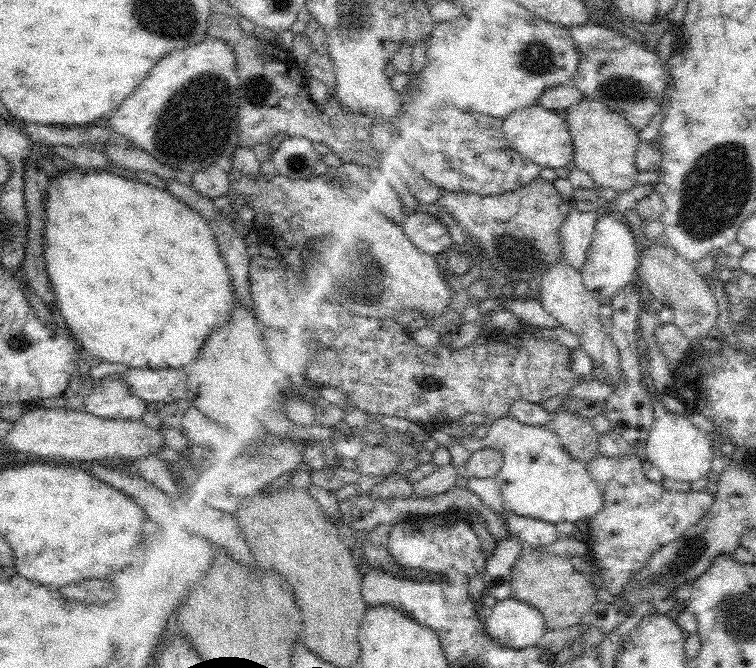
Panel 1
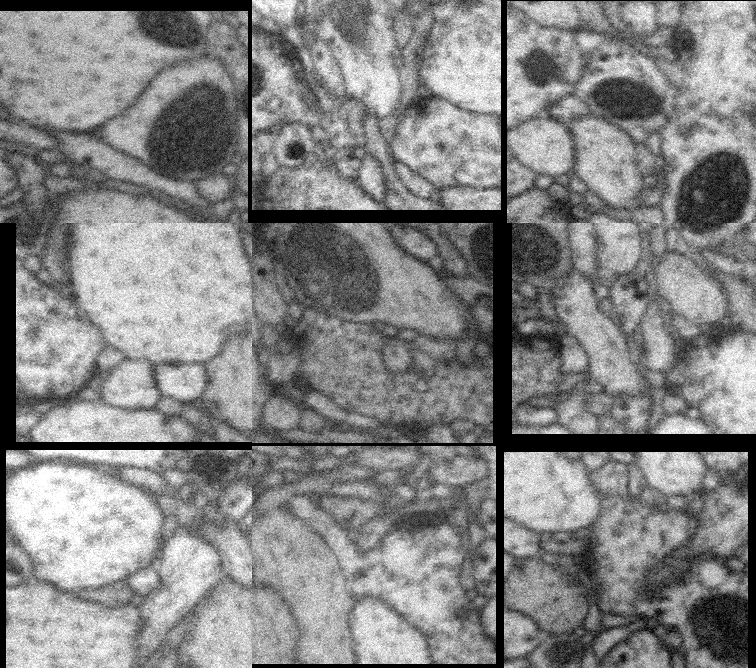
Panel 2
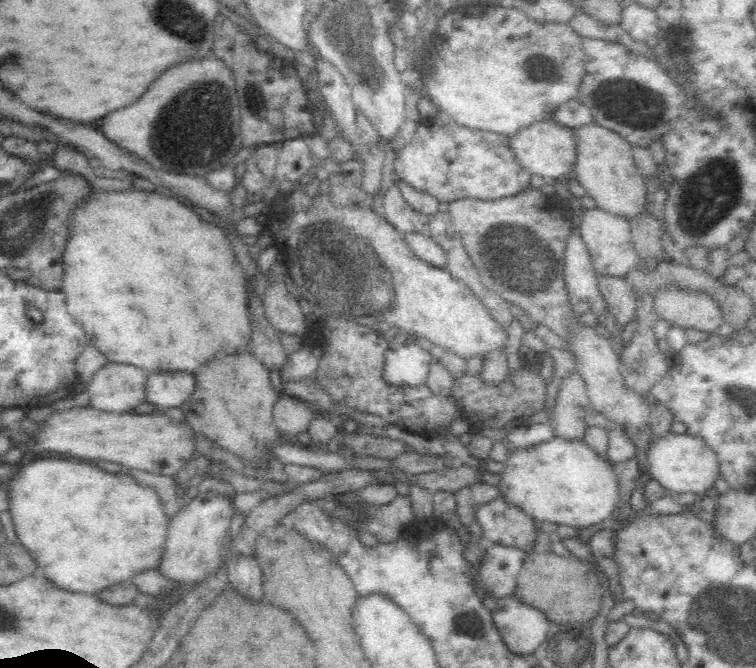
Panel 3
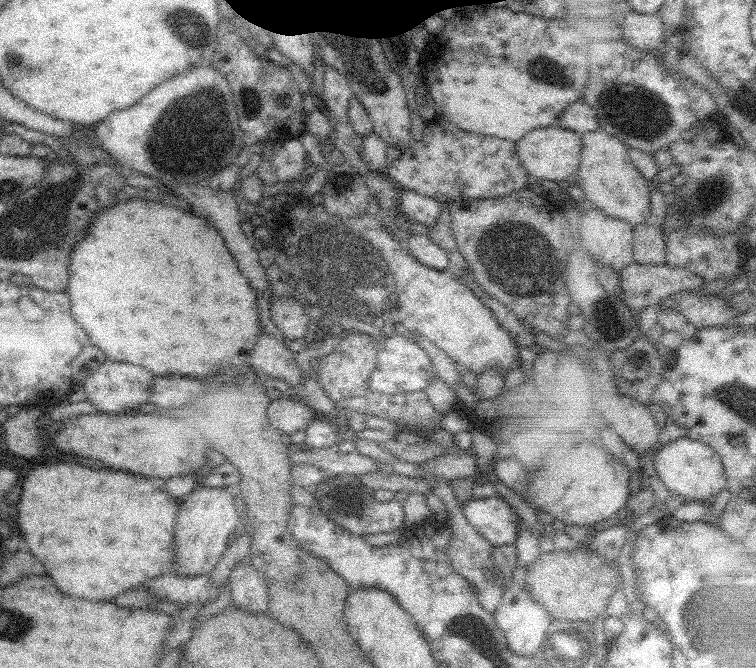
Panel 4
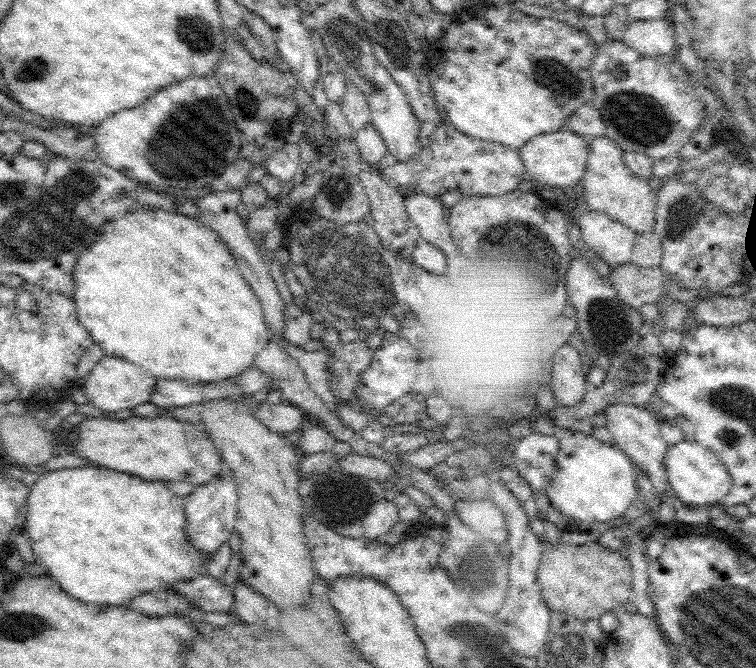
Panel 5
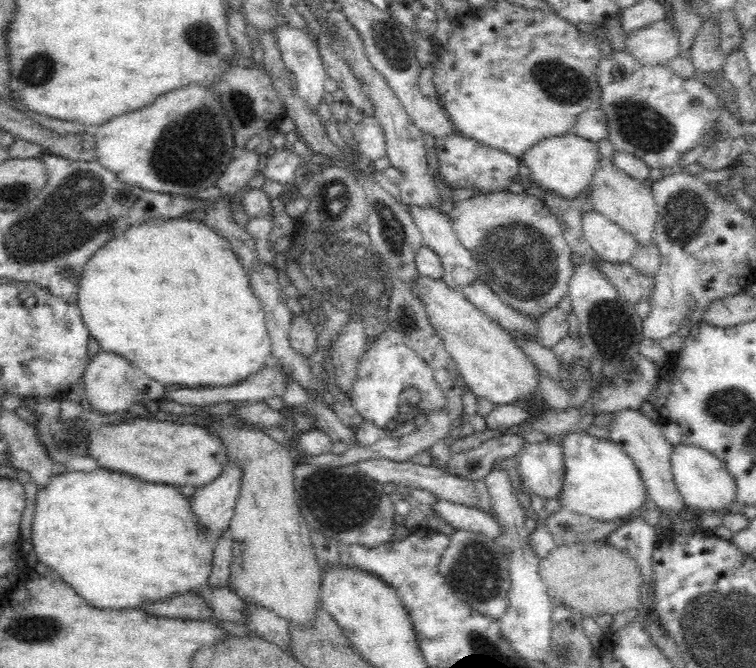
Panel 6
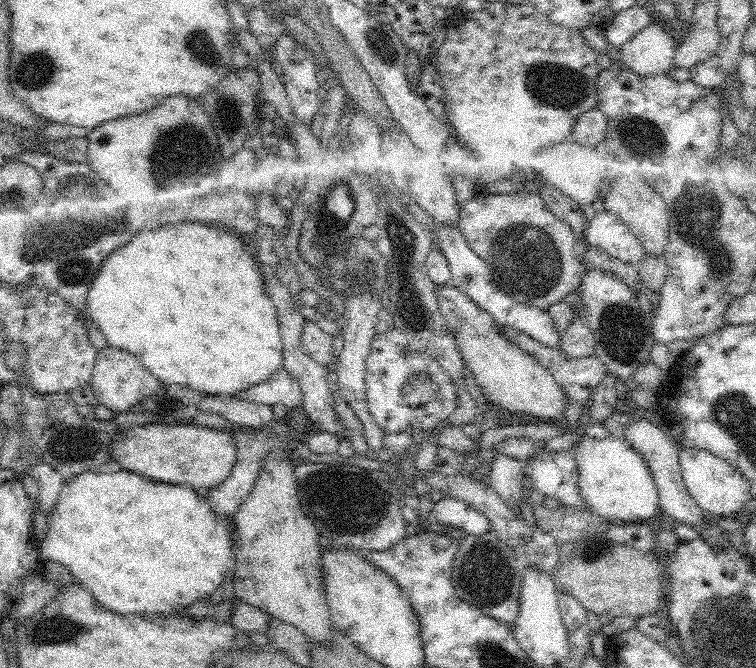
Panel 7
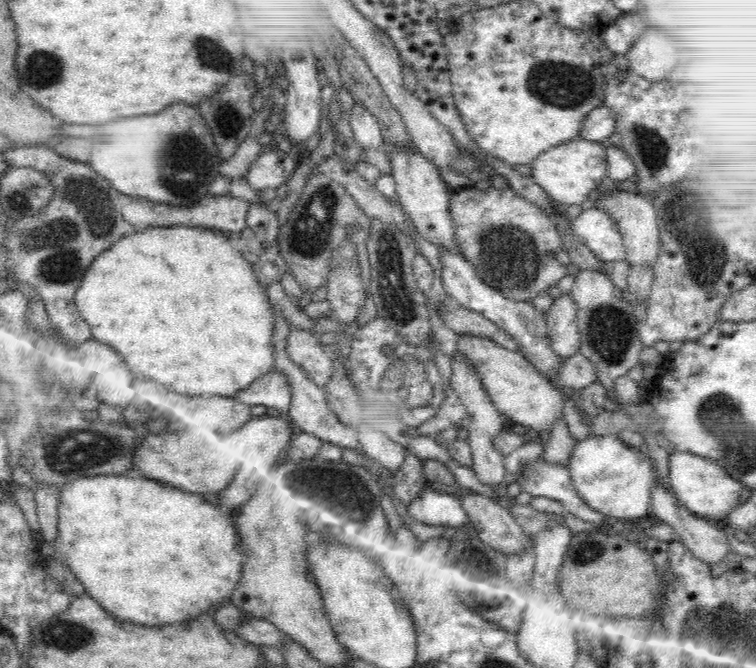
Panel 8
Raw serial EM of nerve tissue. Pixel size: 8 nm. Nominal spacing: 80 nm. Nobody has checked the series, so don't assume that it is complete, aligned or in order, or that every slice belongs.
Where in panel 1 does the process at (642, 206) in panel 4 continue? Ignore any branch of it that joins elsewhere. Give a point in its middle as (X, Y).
(604, 145)

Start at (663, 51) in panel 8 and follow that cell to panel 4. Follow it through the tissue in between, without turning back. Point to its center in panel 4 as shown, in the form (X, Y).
(644, 31)

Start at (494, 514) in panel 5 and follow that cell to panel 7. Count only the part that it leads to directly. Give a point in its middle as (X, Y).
(451, 512)

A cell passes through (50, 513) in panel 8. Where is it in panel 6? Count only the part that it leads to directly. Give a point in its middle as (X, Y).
(26, 454)

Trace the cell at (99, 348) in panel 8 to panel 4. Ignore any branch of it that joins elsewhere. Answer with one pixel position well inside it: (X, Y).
(115, 387)

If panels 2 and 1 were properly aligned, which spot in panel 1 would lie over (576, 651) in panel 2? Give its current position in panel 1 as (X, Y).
(587, 640)

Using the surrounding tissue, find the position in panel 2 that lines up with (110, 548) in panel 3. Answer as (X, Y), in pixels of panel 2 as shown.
(116, 552)

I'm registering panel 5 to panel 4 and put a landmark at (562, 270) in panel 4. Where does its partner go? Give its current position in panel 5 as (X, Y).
(562, 270)

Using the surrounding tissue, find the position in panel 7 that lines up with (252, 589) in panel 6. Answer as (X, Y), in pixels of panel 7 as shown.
(260, 589)

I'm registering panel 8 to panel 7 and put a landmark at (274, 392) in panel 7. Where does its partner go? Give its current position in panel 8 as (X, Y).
(260, 389)

